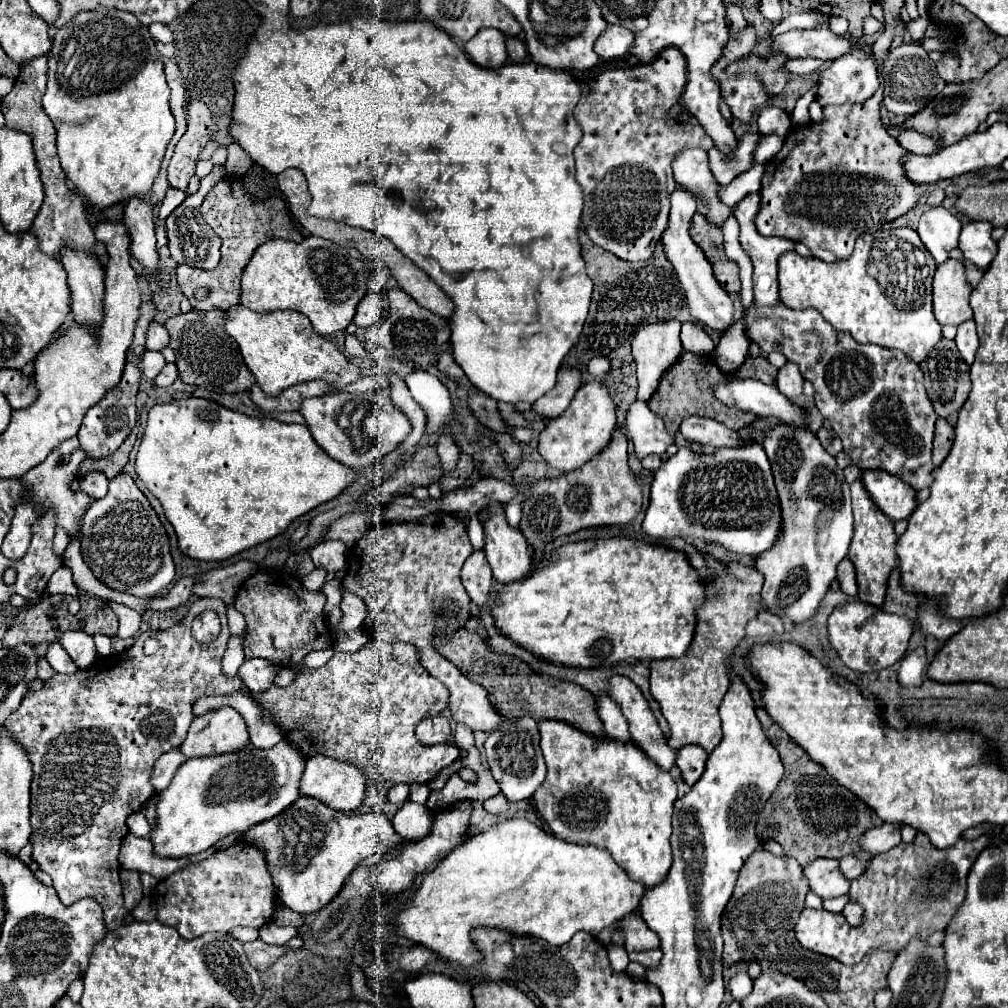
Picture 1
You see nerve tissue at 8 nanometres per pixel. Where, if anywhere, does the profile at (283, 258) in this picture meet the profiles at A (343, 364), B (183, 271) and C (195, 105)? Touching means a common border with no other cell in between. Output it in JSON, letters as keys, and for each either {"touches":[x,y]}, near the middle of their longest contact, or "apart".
{"A":{"touches":[285,310]},"B":{"touches":[254,252]},"C":"apart"}

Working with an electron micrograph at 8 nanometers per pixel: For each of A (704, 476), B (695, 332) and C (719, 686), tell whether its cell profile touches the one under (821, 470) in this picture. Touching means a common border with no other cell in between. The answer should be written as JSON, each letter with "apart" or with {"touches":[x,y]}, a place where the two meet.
{"A":{"touches":[778,501]},"B":"apart","C":{"touches":[761,586]}}

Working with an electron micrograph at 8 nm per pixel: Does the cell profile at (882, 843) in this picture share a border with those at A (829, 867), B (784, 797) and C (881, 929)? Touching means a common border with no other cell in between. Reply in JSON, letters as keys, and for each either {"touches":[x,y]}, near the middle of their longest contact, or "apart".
{"A":"apart","B":{"touches":[865,833]},"C":{"touches":[887,850]}}

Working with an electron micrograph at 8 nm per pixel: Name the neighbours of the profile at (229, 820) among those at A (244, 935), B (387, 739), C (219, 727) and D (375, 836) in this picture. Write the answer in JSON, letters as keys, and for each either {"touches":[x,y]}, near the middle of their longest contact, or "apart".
{"A":"apart","B":{"touches":[295,746]},"C":{"touches":[218,754]},"D":{"touches":[273,816]}}

